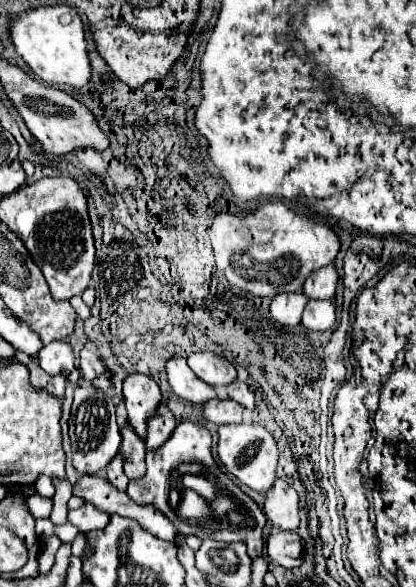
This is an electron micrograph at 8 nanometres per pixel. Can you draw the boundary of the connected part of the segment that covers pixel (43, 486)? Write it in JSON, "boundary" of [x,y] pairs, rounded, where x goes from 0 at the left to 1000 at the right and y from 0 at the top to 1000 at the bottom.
{"boundary":[[[94,811],[89,821],[84,821],[84,828],[89,828],[89,838],[99,845],[108,845],[108,848],[123,848],[132,842],[132,831],[127,831],[127,825],[123,825],[123,818],[113,811]]]}

